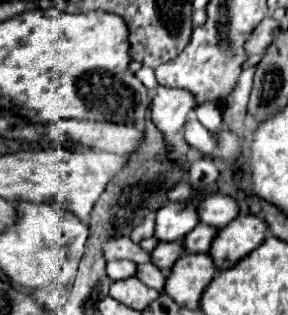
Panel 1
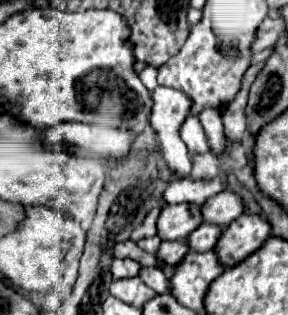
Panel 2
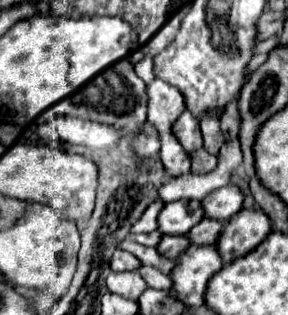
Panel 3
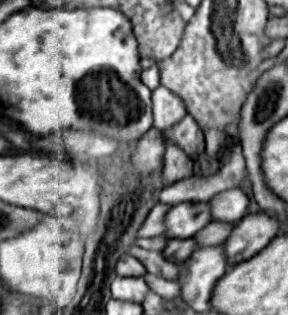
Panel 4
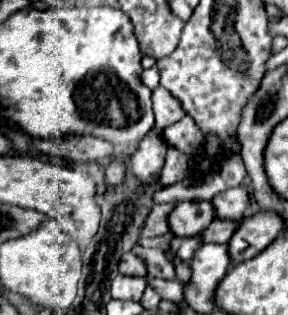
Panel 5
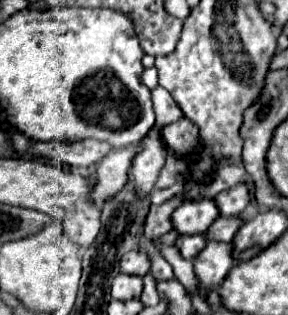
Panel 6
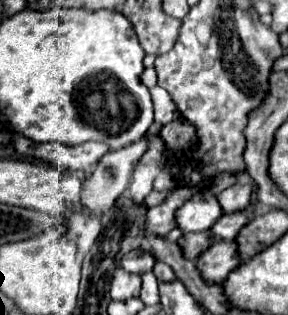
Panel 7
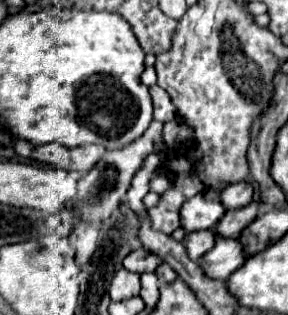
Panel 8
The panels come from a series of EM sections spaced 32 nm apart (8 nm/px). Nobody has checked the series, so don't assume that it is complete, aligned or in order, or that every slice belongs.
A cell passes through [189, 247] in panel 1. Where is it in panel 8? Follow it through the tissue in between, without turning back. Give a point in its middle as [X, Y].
[233, 223]

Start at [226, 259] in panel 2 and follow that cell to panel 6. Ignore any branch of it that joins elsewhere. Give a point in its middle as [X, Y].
[254, 236]

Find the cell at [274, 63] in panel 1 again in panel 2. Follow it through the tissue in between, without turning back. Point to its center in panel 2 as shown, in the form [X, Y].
[283, 73]

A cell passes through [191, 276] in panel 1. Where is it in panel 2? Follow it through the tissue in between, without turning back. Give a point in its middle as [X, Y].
[193, 275]

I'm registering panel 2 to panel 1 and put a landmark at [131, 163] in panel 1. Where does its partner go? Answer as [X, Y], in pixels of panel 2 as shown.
[131, 163]

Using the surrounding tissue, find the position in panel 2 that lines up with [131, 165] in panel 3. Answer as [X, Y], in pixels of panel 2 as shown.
[134, 169]

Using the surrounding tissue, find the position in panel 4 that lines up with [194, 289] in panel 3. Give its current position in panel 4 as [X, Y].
[198, 294]

